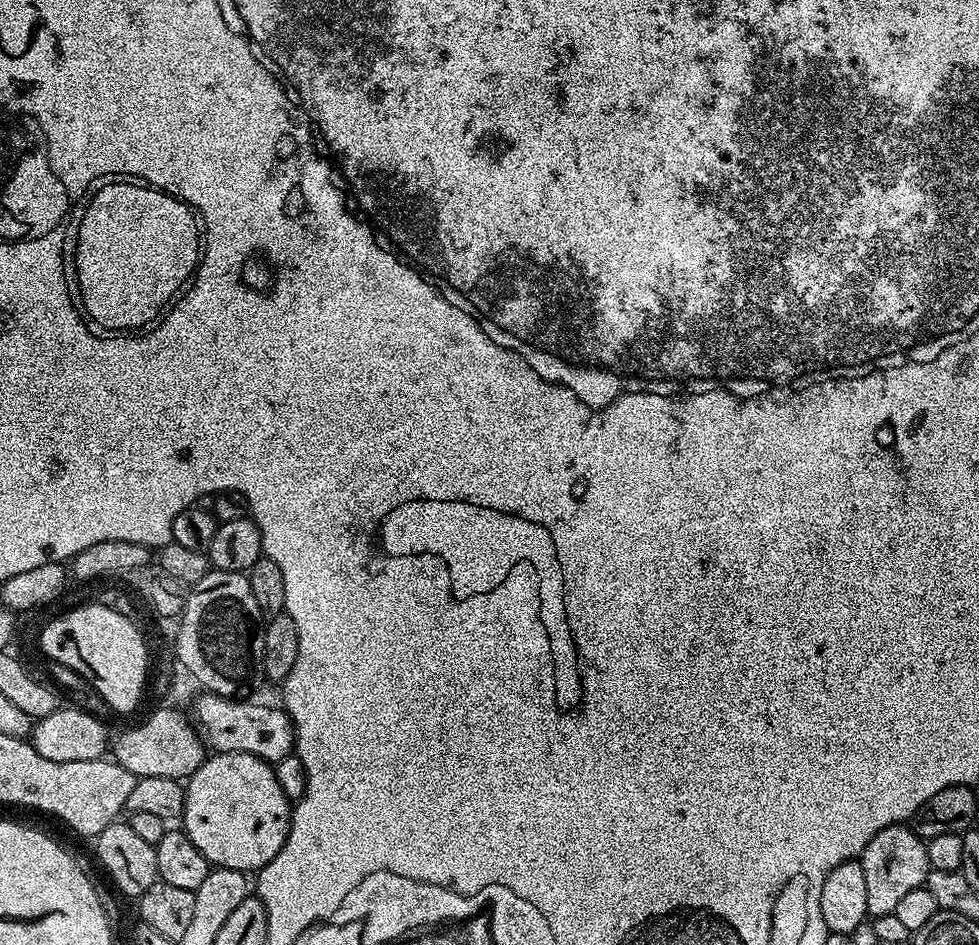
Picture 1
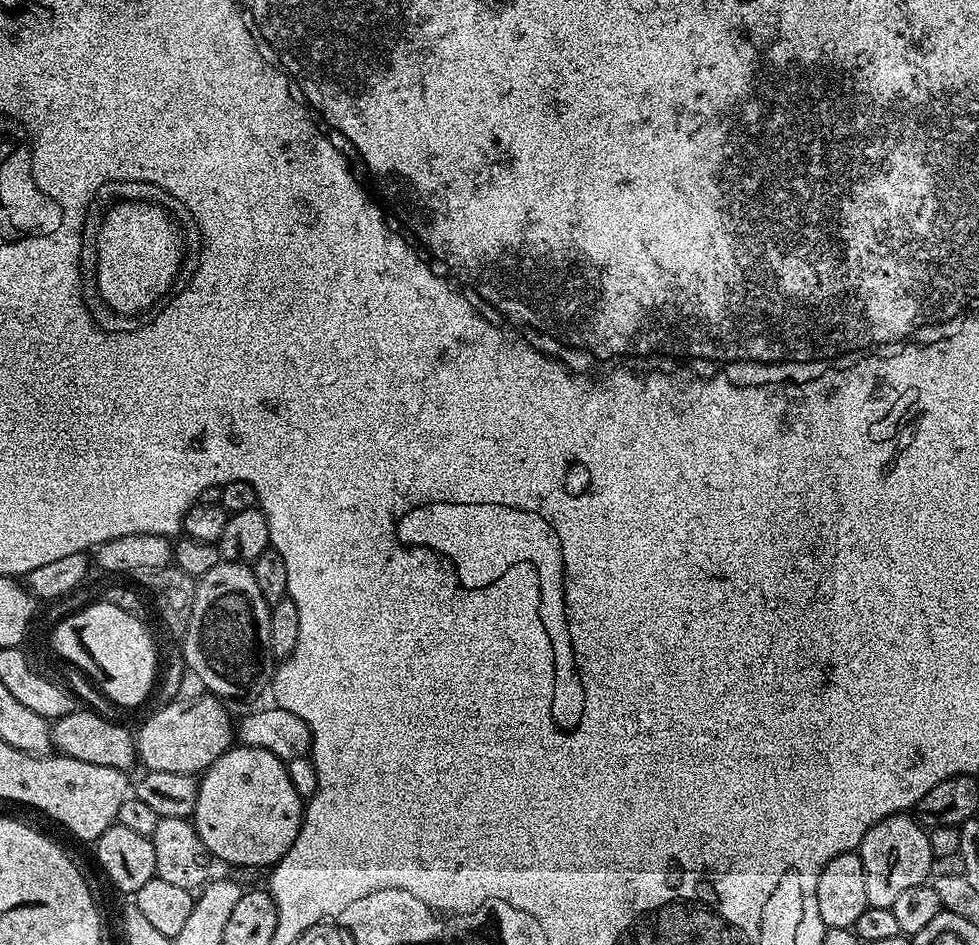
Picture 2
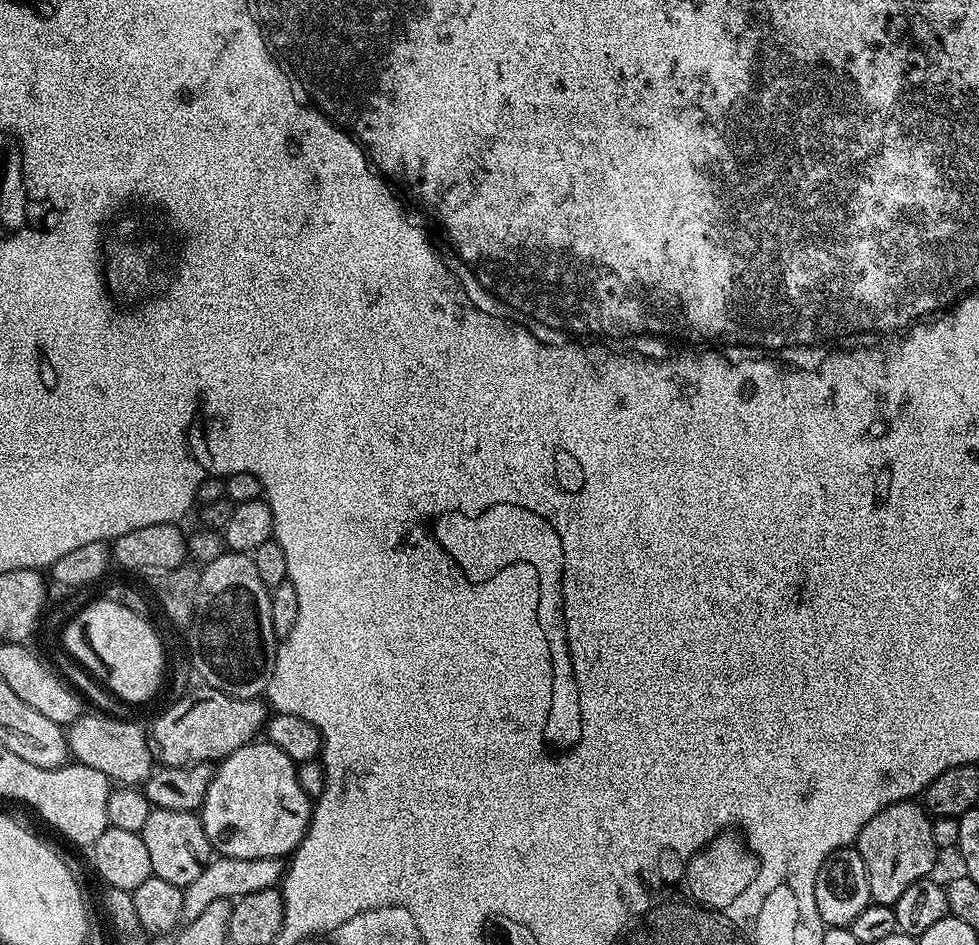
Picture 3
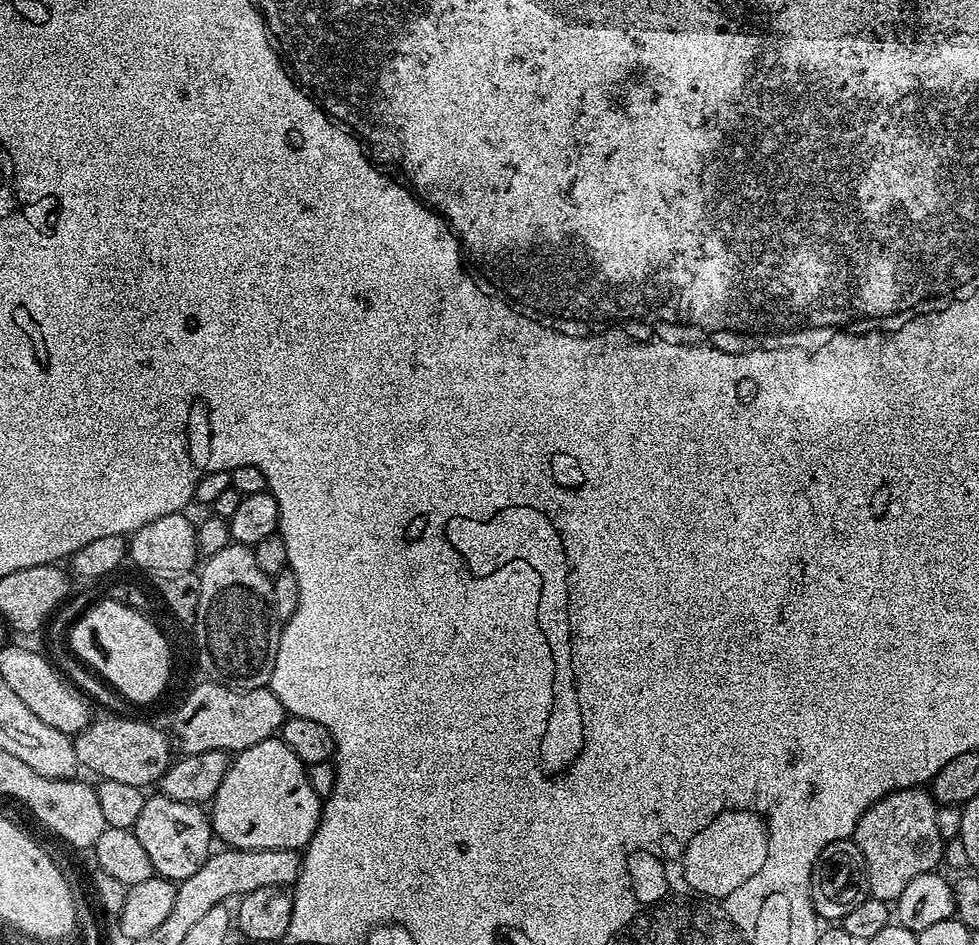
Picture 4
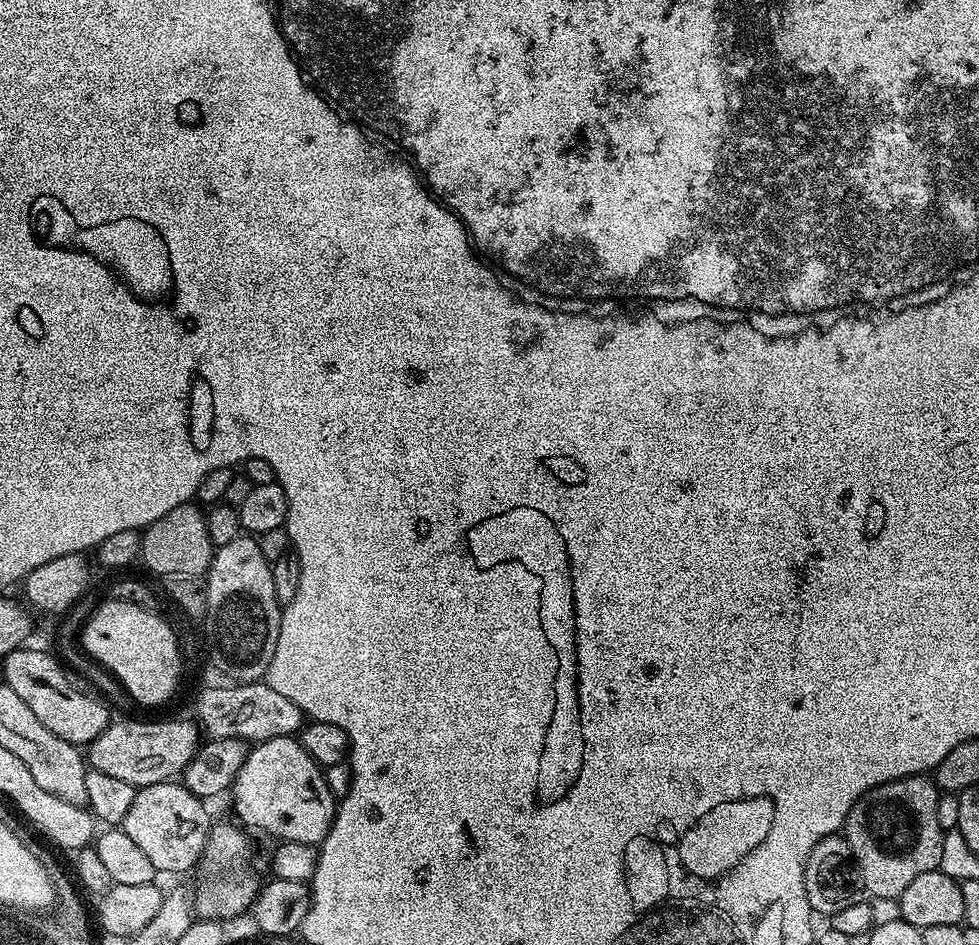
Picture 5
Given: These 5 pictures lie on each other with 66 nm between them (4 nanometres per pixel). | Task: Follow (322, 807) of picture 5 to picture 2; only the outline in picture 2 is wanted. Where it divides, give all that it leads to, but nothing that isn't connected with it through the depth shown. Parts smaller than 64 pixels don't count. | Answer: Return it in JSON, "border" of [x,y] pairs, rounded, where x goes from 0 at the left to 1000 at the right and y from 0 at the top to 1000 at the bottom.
{"border":[[[238,789],[207,817],[203,826],[200,855],[194,867],[200,873],[202,887],[206,887],[213,907],[221,909],[222,906],[233,914],[246,914],[249,919],[273,920],[281,916],[292,899],[300,895],[300,887],[304,887],[306,871],[311,869],[312,848],[296,828],[293,807],[276,798],[276,794]]]}

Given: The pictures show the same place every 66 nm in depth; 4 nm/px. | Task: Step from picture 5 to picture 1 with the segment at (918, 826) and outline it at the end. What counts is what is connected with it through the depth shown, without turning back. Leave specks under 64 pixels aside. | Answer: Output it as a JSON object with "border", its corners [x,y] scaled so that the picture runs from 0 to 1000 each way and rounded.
{"border":[[[914,872],[905,878],[897,878],[893,887],[877,906],[880,925],[885,925],[885,959],[888,970],[894,971],[914,965],[917,954],[921,954],[930,942],[945,939],[948,930],[948,894],[941,889],[931,875]]]}

